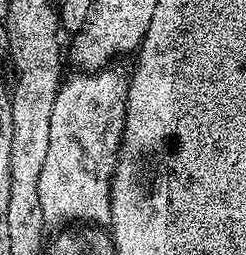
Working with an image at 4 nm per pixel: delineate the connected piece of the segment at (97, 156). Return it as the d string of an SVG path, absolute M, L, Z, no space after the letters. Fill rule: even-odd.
M104 68L84 73L83 78L64 81L53 104L53 116L49 120L49 149L45 164L41 167L41 184L37 184L37 196L41 196L41 212L44 223L107 224L111 220L111 181L115 165L119 163L119 148L123 144L125 108L127 107L126 73Z

